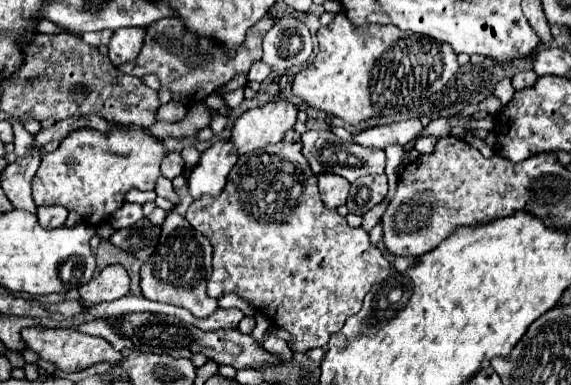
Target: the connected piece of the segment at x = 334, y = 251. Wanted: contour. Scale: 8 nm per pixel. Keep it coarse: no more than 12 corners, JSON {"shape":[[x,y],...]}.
{"shape":[[300,133],[186,221],[208,295],[324,347],[390,263],[326,209]]}

